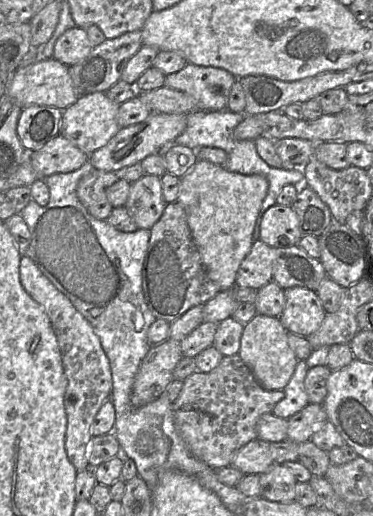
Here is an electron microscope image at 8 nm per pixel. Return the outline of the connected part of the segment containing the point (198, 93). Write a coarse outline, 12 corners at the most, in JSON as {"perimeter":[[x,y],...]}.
{"perimeter":[[187,63],[165,86],[222,111],[236,80],[227,70]]}

